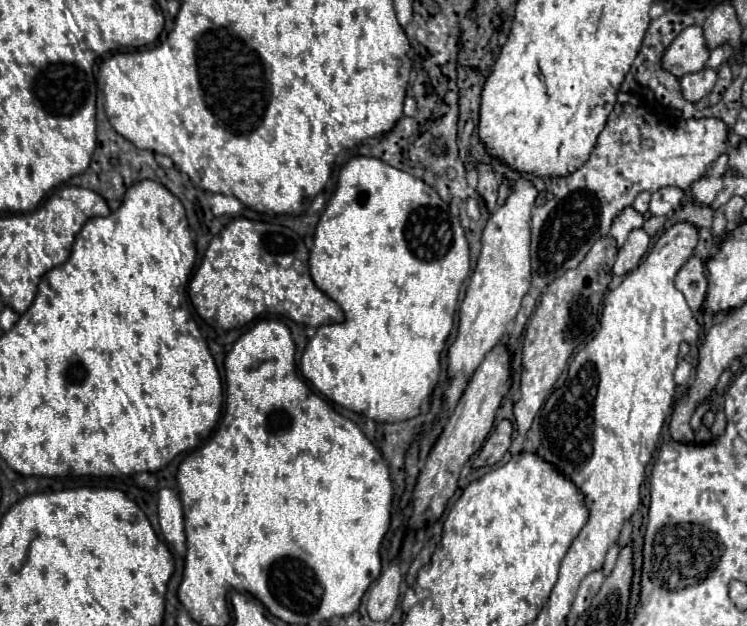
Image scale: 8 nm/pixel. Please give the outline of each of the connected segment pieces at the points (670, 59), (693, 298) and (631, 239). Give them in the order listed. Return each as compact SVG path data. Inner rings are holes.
M692 25L678 33L676 39L666 47L662 69L680 79L682 75L700 71L706 65L708 55L710 51L706 51L706 43L702 43L702 29Z
M692 257L686 261L686 265L676 275L676 289L686 297L692 311L700 311L704 295L706 295L706 275L704 265L698 257Z
M644 229L630 231L626 243L618 251L618 257L616 257L616 263L614 263L614 269L612 269L614 275L626 275L634 267L638 267L640 259L648 251L648 245L650 245L650 237Z

